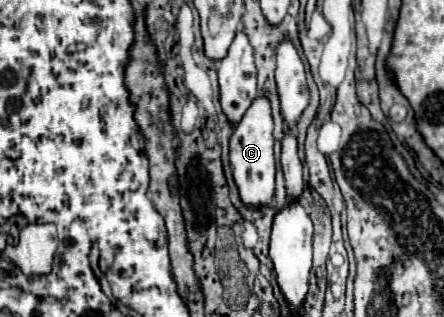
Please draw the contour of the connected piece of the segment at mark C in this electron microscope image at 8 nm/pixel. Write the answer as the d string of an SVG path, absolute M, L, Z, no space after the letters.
M258 94L258 98L252 102L248 112L244 114L244 120L234 126L234 134L230 138L230 164L234 172L236 186L240 190L240 198L258 208L262 204L270 204L274 198L274 136L272 136L272 110L270 100L264 94Z

